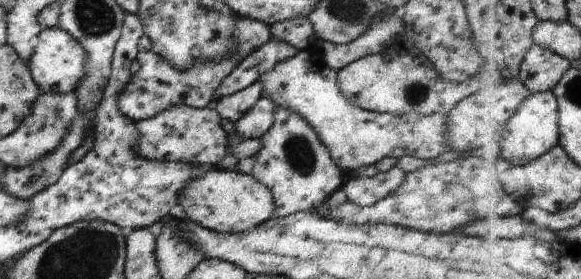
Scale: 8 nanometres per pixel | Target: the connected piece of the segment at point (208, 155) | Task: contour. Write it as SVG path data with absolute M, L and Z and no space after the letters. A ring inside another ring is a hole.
M186 105L171 106L154 118L136 121L136 130L140 134L136 140L136 154L158 162L219 166L223 157L230 154L228 134L220 122L218 113L208 107L198 109Z

